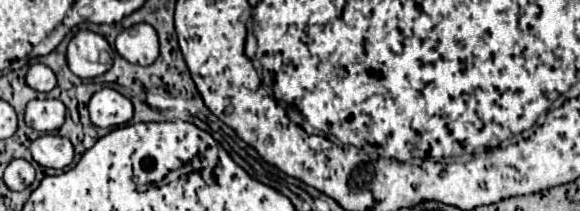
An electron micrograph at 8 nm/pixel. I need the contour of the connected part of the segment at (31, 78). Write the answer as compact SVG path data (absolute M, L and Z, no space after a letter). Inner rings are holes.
M34 63L28 73L26 73L26 83L34 89L34 91L42 91L48 93L56 87L56 75L50 67L42 65L42 63Z

